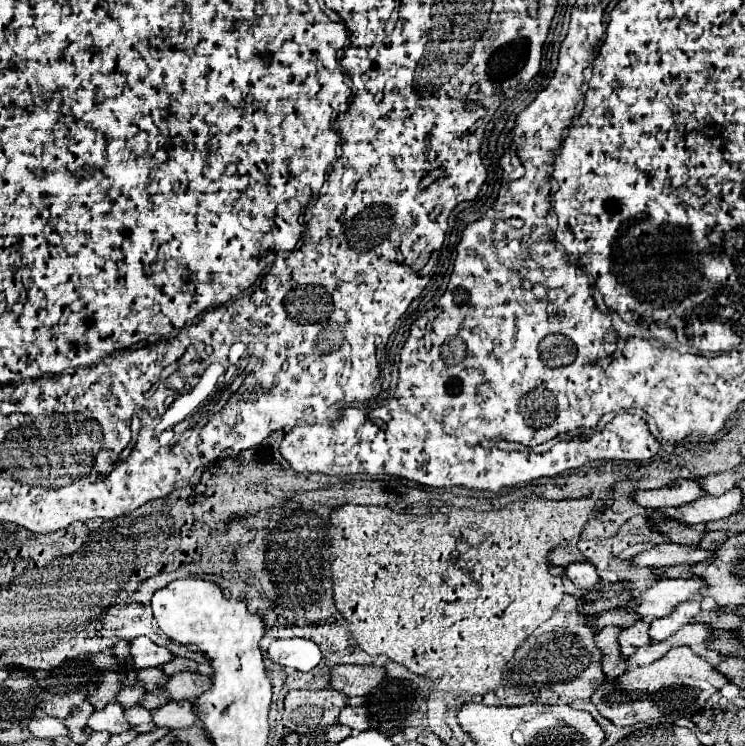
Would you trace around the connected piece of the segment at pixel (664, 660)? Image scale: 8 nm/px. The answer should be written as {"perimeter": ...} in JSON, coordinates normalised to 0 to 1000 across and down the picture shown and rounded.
{"perimeter":[[[911,866],[898,871],[885,885],[874,887],[871,893],[842,895],[828,912],[812,912],[796,930],[793,941],[807,954],[809,962],[823,968],[826,973],[847,973],[871,962],[928,962],[938,952],[944,952],[952,941],[952,933],[960,930],[965,922],[979,917],[968,901],[952,893],[944,882],[928,874],[922,866]]]}

